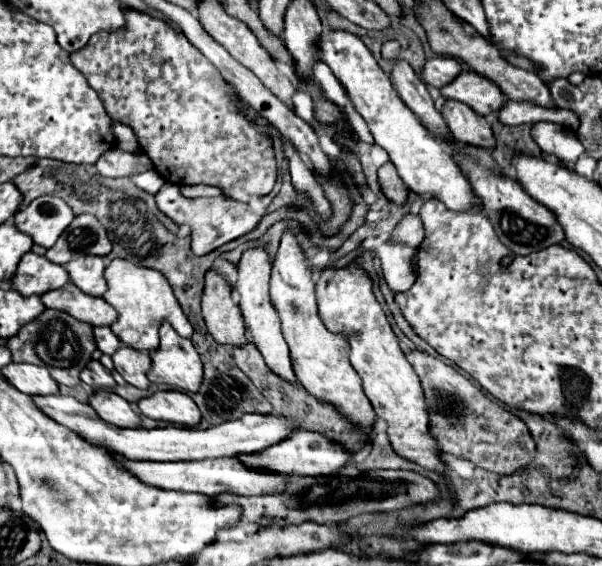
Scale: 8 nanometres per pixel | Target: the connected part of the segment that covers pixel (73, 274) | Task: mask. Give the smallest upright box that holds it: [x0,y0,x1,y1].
[65,256,107,296]

